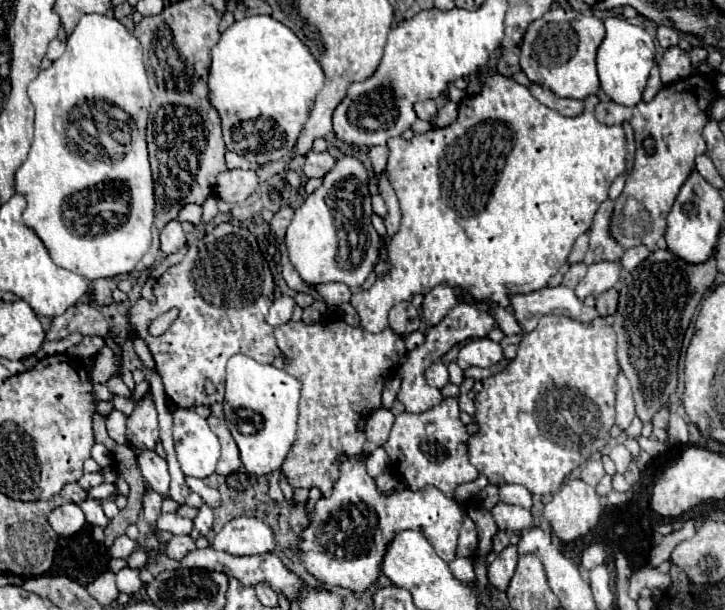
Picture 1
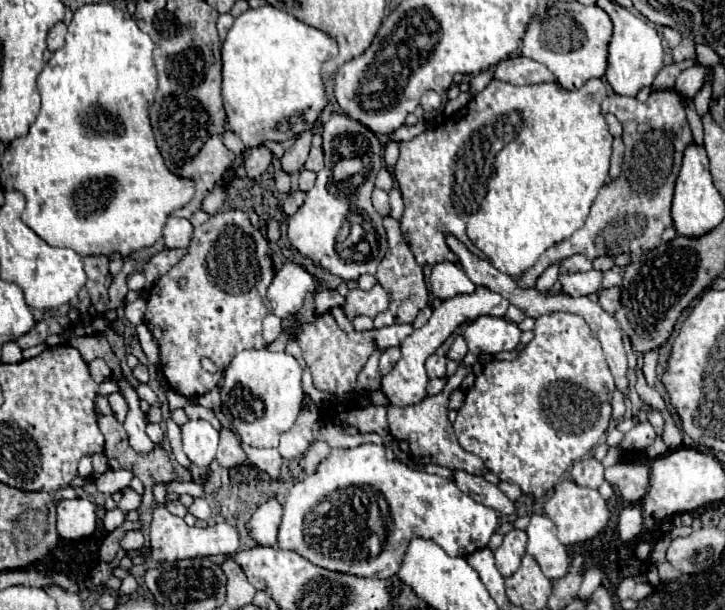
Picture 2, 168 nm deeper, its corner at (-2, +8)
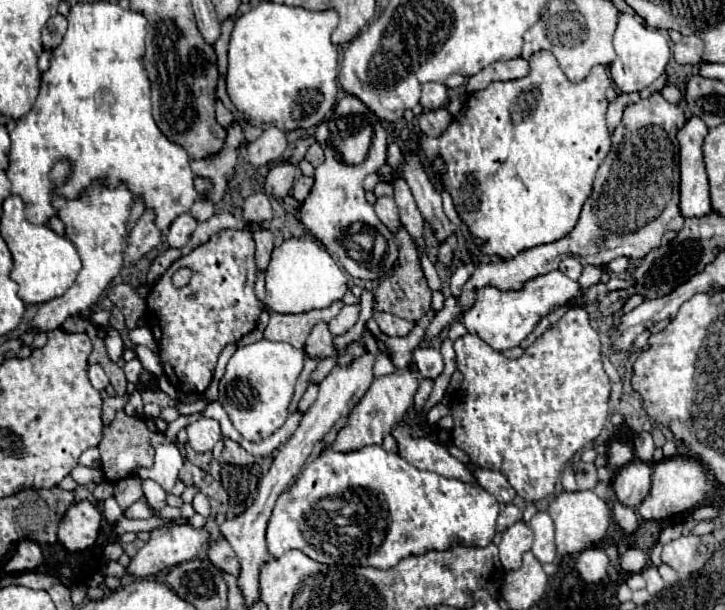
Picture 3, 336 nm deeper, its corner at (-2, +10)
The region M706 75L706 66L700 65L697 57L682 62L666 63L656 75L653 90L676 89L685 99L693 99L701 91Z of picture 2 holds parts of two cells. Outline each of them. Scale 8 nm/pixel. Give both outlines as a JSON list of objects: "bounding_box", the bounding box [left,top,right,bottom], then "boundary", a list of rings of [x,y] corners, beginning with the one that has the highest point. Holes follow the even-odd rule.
[{"bounding_box":[651,57,700,90],"boundary":[[[697,57],[677,63],[670,61],[664,65],[660,72],[658,72],[656,79],[653,80],[651,88],[653,90],[673,89],[678,75],[683,72],[683,70],[687,70],[690,67],[698,65],[700,65],[700,62]]]},{"bounding_box":[673,65,706,99],"boundary":[[[698,65],[683,70],[676,79],[673,89],[679,92],[685,99],[693,99],[697,92],[701,91],[706,75],[706,66]]]}]

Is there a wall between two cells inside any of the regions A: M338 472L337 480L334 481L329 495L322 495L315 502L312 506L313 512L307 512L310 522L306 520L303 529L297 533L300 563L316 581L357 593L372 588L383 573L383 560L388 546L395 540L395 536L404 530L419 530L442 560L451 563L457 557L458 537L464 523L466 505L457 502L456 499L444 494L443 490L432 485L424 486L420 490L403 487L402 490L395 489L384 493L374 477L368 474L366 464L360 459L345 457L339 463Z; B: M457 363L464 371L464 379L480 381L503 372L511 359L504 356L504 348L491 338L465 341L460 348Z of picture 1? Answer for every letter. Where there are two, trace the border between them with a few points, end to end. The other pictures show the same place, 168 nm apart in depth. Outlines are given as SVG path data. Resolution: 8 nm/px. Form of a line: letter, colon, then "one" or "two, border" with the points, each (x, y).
A: one
B: two, border (504, 356), (487, 367), (472, 365), (463, 370)

